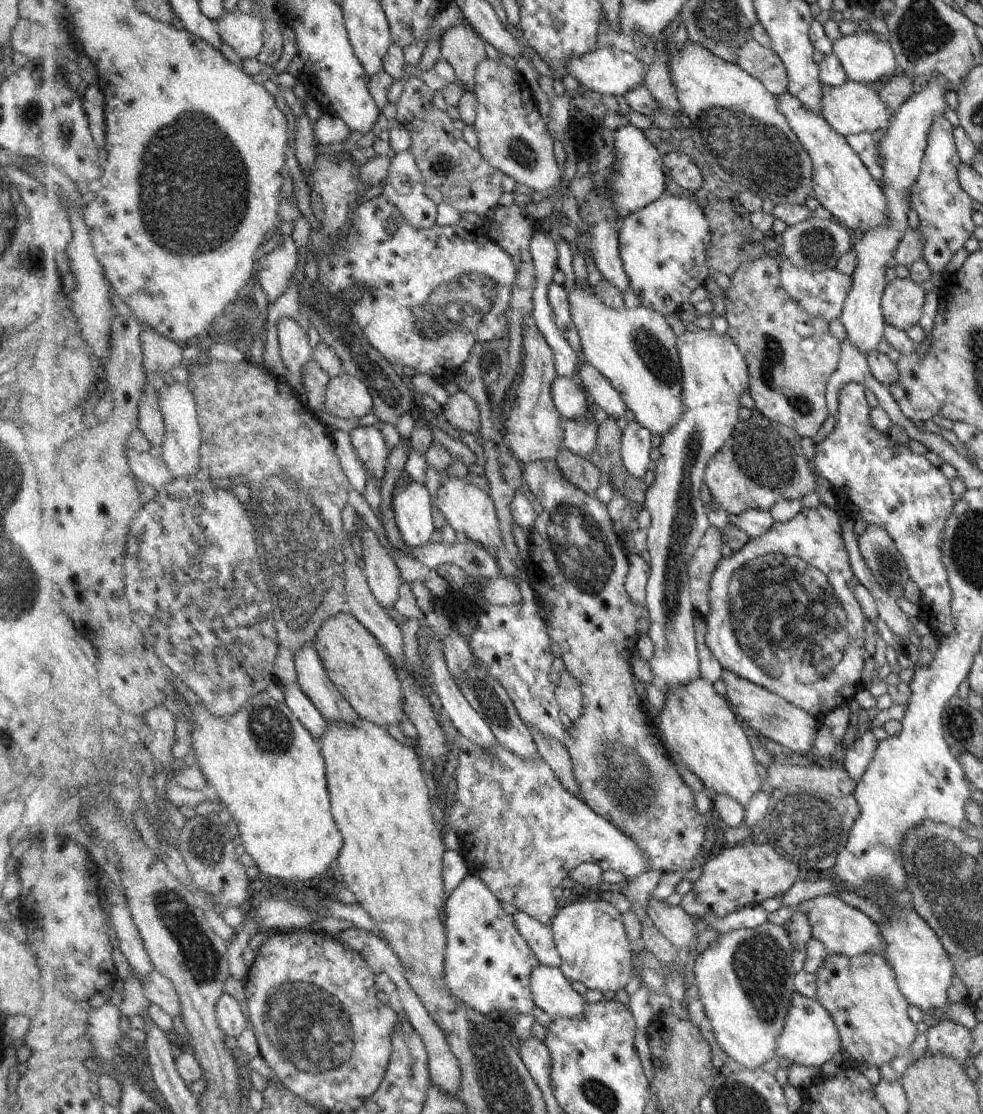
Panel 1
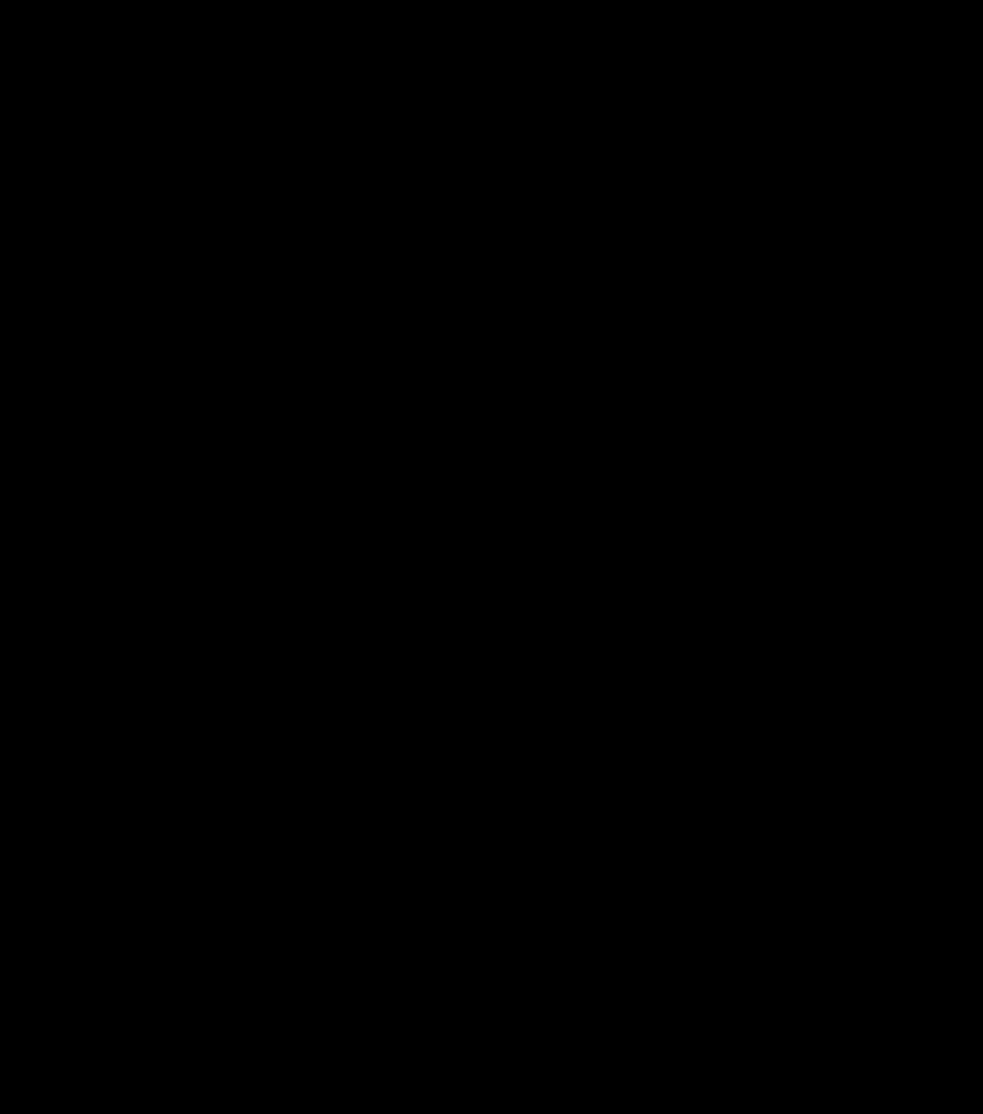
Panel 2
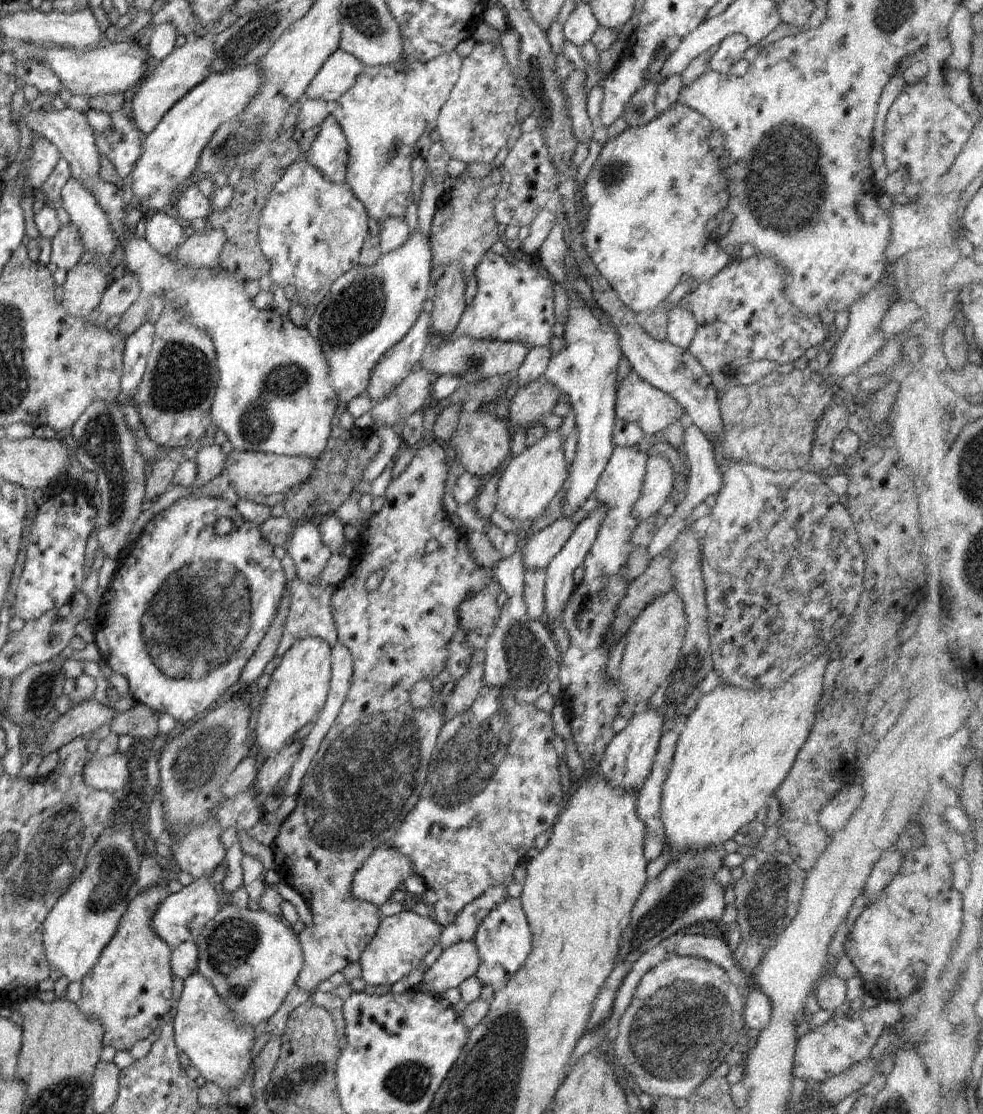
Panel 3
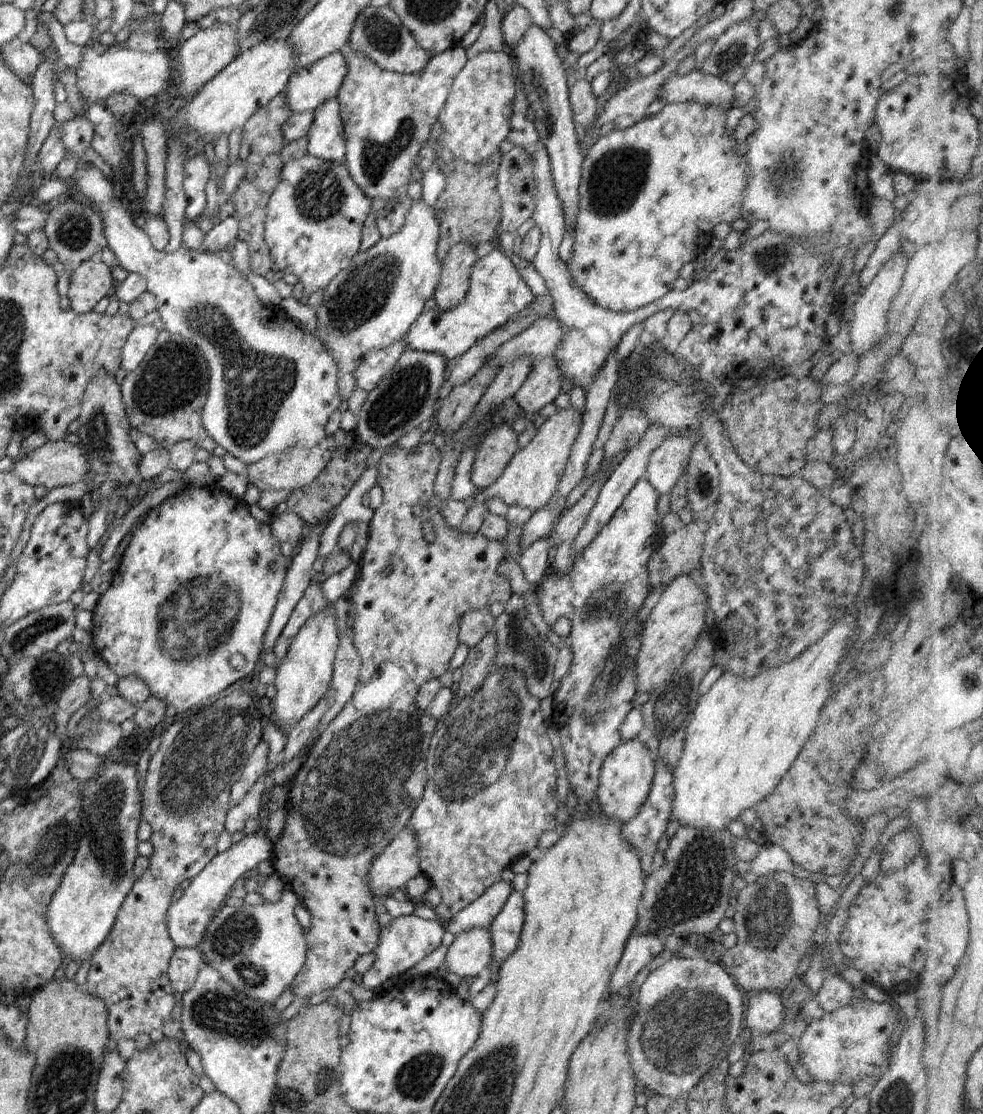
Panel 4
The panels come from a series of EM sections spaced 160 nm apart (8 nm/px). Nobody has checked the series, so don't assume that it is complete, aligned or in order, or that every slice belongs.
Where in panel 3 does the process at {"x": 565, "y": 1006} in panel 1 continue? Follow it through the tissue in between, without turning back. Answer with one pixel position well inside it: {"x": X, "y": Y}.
{"x": 461, "y": 961}

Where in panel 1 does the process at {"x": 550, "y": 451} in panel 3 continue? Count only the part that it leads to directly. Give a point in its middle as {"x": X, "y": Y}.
{"x": 470, "y": 511}

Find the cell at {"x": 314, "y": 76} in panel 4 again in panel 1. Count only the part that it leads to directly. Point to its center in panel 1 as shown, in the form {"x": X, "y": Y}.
{"x": 609, "y": 72}

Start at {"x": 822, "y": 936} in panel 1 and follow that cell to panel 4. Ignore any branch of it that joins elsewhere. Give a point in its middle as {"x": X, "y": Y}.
{"x": 187, "y": 919}

